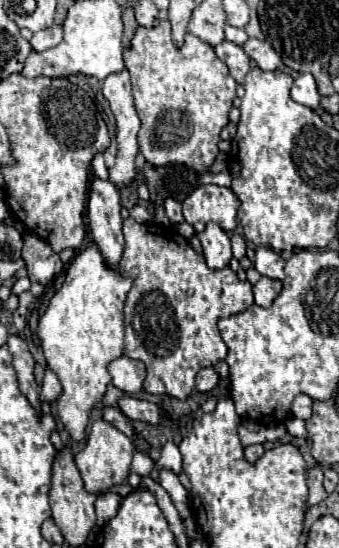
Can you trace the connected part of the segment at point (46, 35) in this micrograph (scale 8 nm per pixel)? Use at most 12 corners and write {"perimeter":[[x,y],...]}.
{"perimeter":[[62,25],[34,33],[34,51],[56,47],[62,41]]}

